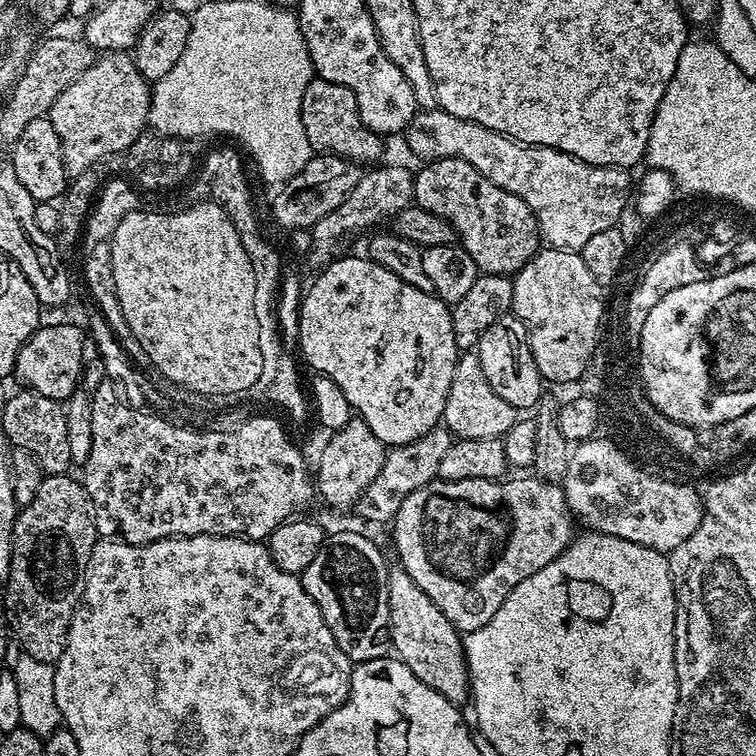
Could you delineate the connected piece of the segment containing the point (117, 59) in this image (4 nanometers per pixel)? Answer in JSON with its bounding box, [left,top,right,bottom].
[47,52,152,177]

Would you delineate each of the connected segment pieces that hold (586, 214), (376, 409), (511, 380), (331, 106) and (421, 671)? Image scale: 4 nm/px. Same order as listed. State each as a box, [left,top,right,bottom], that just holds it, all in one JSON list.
[[407,106,630,252],[300,255,458,446],[474,314,546,410],[302,78,385,166],[386,566,469,706]]

